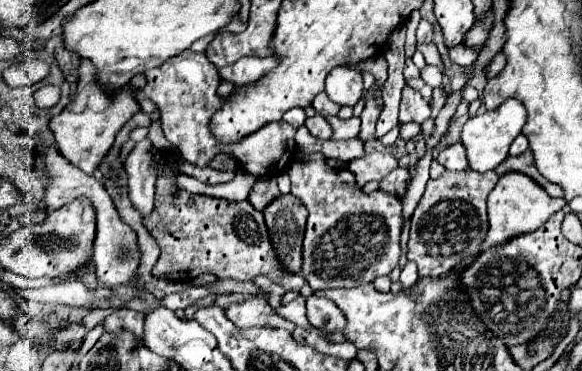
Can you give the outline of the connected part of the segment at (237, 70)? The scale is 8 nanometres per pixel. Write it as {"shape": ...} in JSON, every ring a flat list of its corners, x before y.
{"shape":[[265,56,265,58,241,58,231,66,219,68,219,76,223,80,229,80,233,84,247,84,247,82,255,82,261,76,265,76,265,72,269,72,269,68,279,64,279,56]]}

